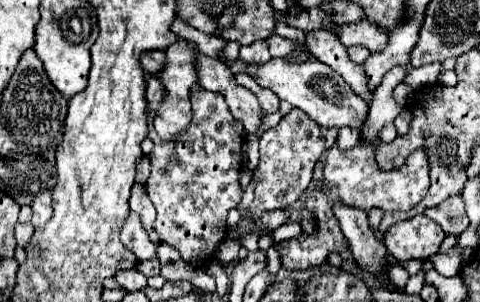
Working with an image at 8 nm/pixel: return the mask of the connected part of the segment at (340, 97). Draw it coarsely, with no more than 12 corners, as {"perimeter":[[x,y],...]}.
{"perimeter":[[322,61],[250,73],[322,127],[360,129],[368,107]]}

